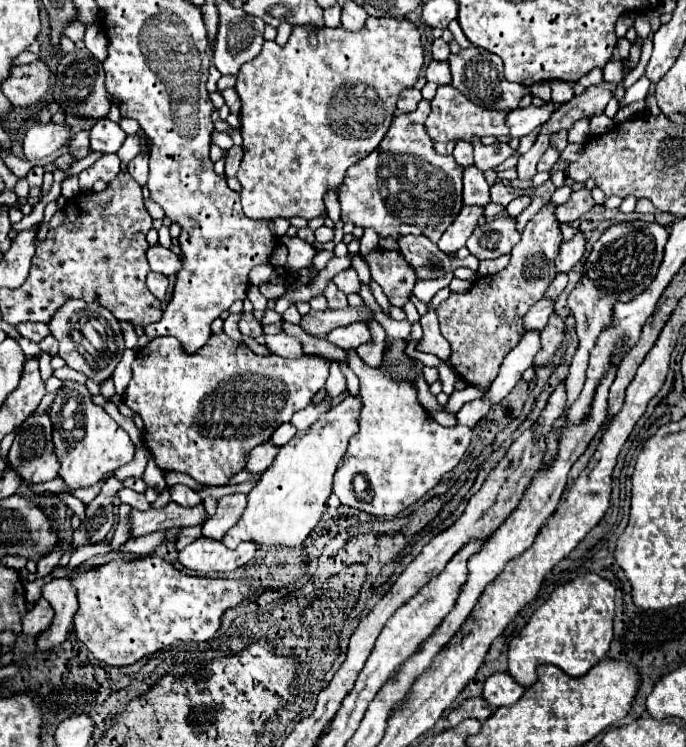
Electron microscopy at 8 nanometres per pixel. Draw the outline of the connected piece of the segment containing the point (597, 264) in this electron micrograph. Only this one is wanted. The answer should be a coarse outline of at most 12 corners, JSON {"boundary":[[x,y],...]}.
{"boundary":[[612,224],[568,296],[580,340],[566,378],[568,406],[612,306],[650,286],[668,232]]}

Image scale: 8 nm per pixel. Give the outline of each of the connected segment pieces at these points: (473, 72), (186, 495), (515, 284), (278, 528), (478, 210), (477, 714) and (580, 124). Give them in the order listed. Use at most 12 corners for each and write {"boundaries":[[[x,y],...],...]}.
{"boundaries":[[[478,46],[452,54],[452,86],[490,110],[514,110],[526,94],[502,60]],[[184,484],[170,488],[172,502],[192,508],[202,504],[198,492]],[[554,206],[510,264],[436,308],[448,362],[484,390],[522,340],[562,242]],[[346,392],[278,448],[222,542],[298,546],[358,432]],[[464,206],[436,242],[448,256],[466,244],[482,206]],[[468,698],[448,714],[448,724],[466,718],[484,722],[492,708],[484,698]],[[588,118],[578,120],[568,130],[568,144],[588,140]]]}

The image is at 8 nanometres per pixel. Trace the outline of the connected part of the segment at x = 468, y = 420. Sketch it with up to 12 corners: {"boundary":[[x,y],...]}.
{"boundary":[[488,400],[468,402],[458,414],[458,424],[476,426],[490,410]]}

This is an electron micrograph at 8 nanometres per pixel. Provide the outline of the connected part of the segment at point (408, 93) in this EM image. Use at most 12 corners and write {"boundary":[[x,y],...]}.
{"boundary":[[404,88],[398,98],[400,112],[416,110],[422,94],[418,88]]}

